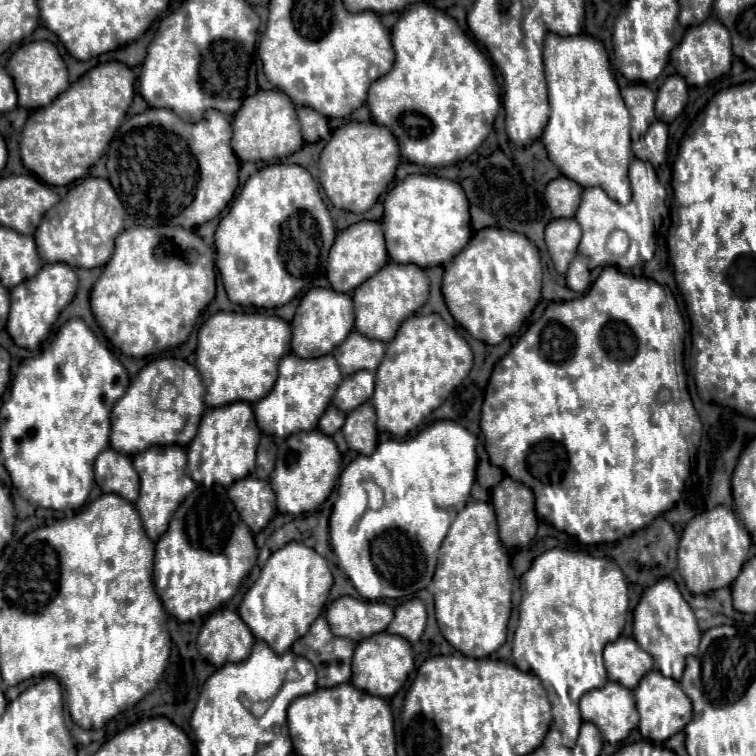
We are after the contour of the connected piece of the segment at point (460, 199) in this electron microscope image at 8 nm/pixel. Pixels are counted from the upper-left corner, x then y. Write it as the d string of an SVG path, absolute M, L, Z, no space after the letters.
M407 175L383 201L383 229L389 259L419 267L449 263L471 239L469 201L459 183L433 175Z

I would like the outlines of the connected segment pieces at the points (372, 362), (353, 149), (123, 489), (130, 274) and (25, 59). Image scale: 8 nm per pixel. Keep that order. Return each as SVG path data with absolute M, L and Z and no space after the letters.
M351 331L347 339L333 349L333 357L339 361L339 369L343 375L351 375L355 371L367 369L375 371L379 361L383 359L385 343L363 337L357 331Z
M349 121L335 129L331 141L325 145L319 159L319 181L329 201L351 213L369 211L379 195L389 187L399 165L399 147L389 129L375 125L375 121Z
M111 447L95 459L95 481L105 493L117 493L131 503L139 497L139 475L133 469L131 457Z
M131 227L125 229L117 241L115 251L103 273L91 289L91 309L103 333L127 357L147 357L169 347L181 345L193 331L201 311L215 297L215 249L207 245L195 231L183 227Z
M51 41L25 43L23 47L19 47L11 55L11 59L7 63L7 69L9 69L11 77L15 79L19 105L27 107L27 109L37 109L37 107L49 105L59 93L63 93L69 87L67 67L65 67L65 63L61 59L59 49Z

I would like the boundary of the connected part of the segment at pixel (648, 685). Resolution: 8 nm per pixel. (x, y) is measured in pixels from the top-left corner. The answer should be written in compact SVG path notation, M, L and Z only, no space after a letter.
M657 669L647 673L647 677L643 677L643 681L639 681L633 695L635 695L635 707L641 717L639 731L645 739L649 739L653 743L665 743L671 735L675 735L677 731L683 731L683 727L691 721L691 713L693 713L691 699L683 693L679 681L663 677Z

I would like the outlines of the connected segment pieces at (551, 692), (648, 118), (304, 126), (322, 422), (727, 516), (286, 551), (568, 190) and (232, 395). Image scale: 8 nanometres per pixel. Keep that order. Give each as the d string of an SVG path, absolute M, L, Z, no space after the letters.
M549 549L541 553L529 571L521 577L521 593L523 601L519 605L519 625L513 637L513 659L515 665L523 671L535 671L547 689L547 697L553 708L553 722L550 726L561 731L561 741L567 747L575 747L581 713L579 699L597 687L607 683L607 671L603 667L603 649L607 643L615 641L625 625L625 615L629 607L627 581L613 559L607 557L591 557L581 551L567 549Z
M633 83L621 89L621 95L631 113L631 131L639 137L645 135L649 125L655 121L655 93L643 83Z
M299 107L297 115L299 115L299 123L301 123L301 133L305 135L303 139L307 143L329 137L329 123L321 113L315 113L315 109L311 109L311 107Z
M329 405L329 407L325 409L325 413L321 415L317 427L319 427L323 433L333 435L337 429L343 427L343 421L345 421L345 413L343 413L341 409L335 409L335 405Z
M717 505L711 511L695 515L687 523L677 549L677 565L681 577L685 579L687 589L699 595L713 589L729 587L739 575L743 563L747 561L749 547L751 547L751 537L745 525L737 519L737 515L731 509Z
M287 543L277 549L261 569L259 579L245 593L239 615L255 635L255 639L265 641L277 655L283 655L291 645L303 637L311 623L325 609L333 577L327 561L303 543Z
M559 175L557 179L547 183L543 197L545 197L547 207L551 209L553 217L573 217L579 201L581 201L581 193L583 193L581 185L577 185L569 177Z
M217 311L199 329L197 369L207 387L205 403L221 407L235 401L255 403L271 391L277 377L279 359L289 351L291 327L279 317L261 313Z

